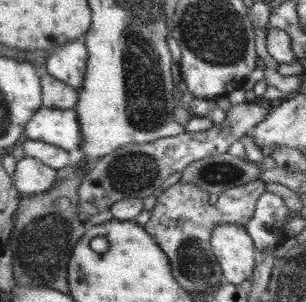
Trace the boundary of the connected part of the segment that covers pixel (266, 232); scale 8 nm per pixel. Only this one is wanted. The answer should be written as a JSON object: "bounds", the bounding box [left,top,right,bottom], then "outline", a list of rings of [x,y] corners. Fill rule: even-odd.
{"bounds":[244,191,288,259],"outline":[[[264,191],[256,202],[254,215],[244,226],[258,254],[268,247],[276,259],[277,248],[288,240],[283,231],[283,225],[288,221],[288,208],[283,199],[270,191]]]}

